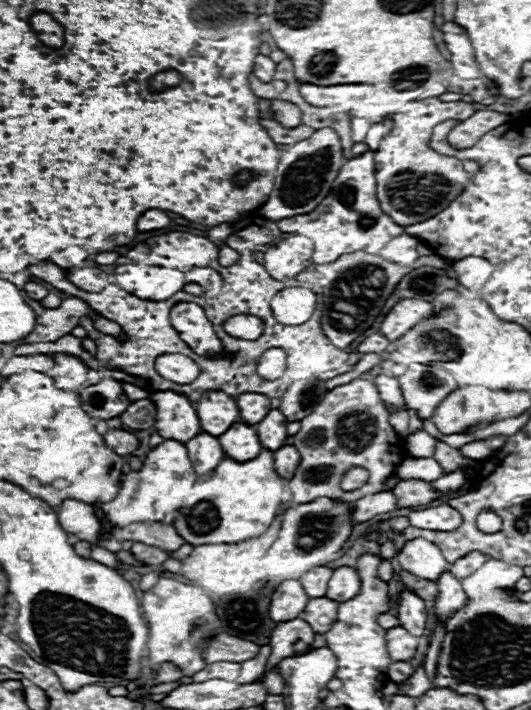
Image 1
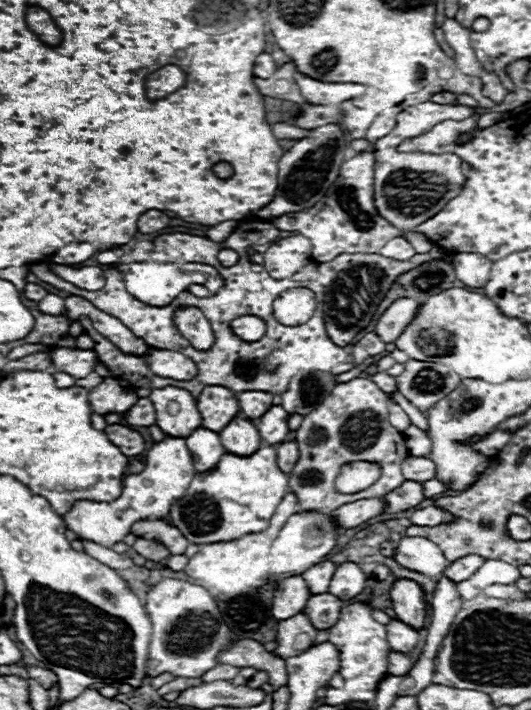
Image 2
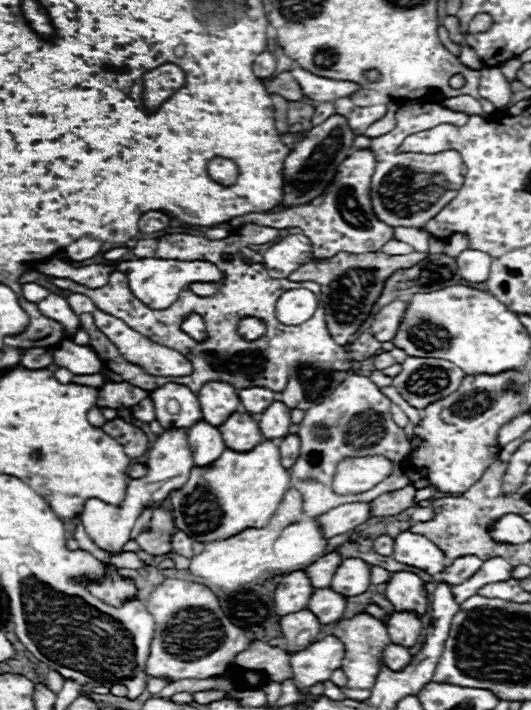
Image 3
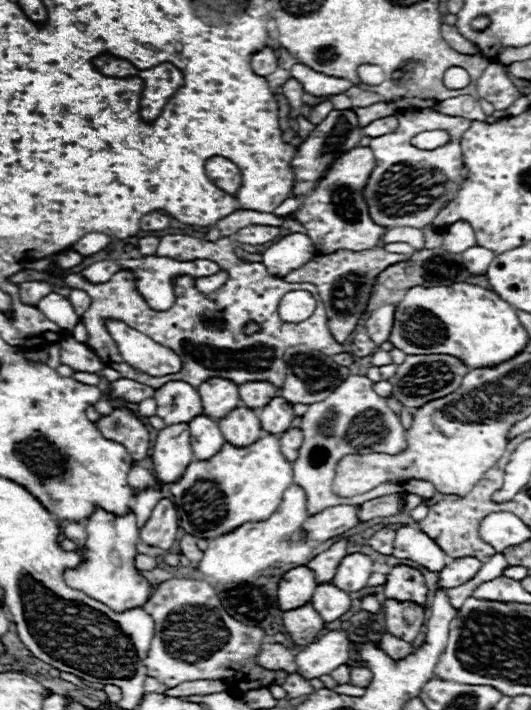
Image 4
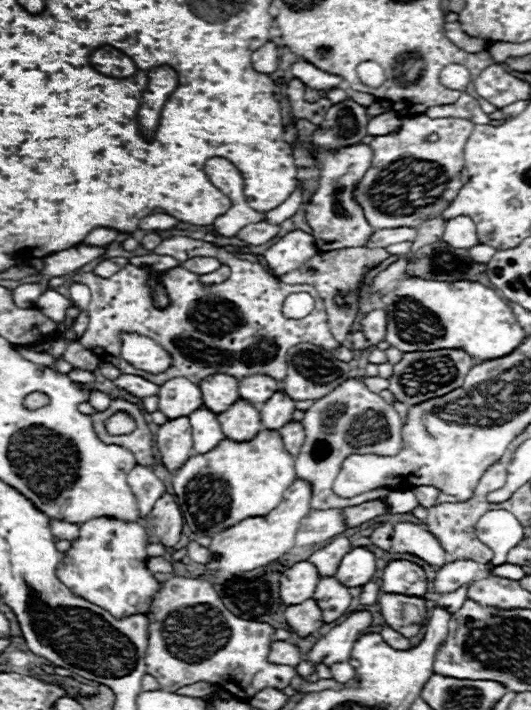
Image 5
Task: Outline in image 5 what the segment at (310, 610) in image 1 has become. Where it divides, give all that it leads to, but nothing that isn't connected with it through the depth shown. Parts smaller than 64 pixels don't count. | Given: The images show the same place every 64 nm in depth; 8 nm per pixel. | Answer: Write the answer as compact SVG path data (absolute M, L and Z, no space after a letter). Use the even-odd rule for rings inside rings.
M330 576L330 578L320 578L316 592L314 592L314 600L318 602L318 606L324 614L324 622L330 624L348 610L352 596L342 582L338 582L334 576Z

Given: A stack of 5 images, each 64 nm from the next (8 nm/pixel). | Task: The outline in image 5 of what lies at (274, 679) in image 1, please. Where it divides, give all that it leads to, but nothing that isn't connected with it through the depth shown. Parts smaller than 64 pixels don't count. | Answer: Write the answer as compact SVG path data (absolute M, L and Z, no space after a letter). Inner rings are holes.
M278 640L272 644L270 650L270 660L276 664L286 664L286 666L298 666L302 660L302 652L296 644L290 644L286 640Z

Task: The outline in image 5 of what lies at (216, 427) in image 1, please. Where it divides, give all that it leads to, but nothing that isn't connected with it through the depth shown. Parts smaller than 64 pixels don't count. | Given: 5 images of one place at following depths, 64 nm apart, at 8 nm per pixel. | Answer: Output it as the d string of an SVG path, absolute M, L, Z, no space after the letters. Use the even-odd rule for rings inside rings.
M228 374L206 376L200 382L200 390L202 390L204 406L216 414L228 410L240 398L238 380L234 376L228 376Z

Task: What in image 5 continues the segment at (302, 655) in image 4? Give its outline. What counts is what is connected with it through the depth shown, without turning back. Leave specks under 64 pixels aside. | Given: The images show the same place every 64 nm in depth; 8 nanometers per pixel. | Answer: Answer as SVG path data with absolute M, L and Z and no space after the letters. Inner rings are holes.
M358 610L352 612L342 624L334 626L328 634L324 634L314 648L304 656L304 660L310 660L312 664L324 662L326 666L334 662L344 662L350 658L350 650L354 646L354 640L358 640L358 634L366 630L372 624L372 612L370 610Z

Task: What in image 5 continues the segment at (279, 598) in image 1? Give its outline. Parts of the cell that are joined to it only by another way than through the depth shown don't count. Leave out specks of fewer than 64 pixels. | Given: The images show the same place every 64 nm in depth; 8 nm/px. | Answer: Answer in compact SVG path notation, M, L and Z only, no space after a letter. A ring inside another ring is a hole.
M308 560L296 562L294 566L290 566L288 570L282 572L280 578L280 598L284 604L300 604L308 598L312 598L316 584L318 584L320 576L314 564L310 564Z

